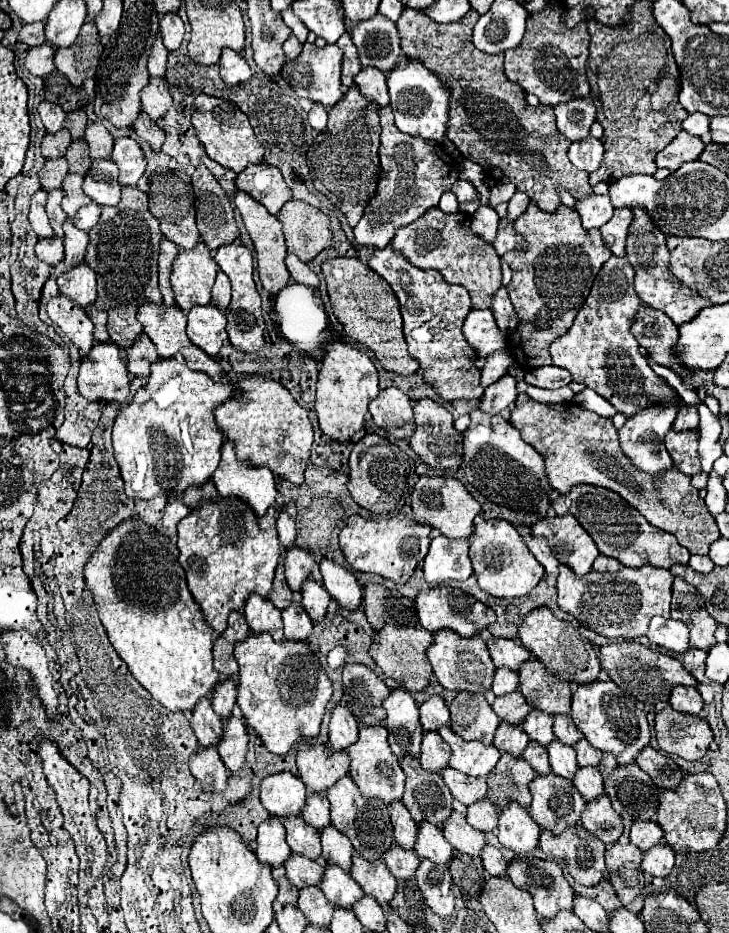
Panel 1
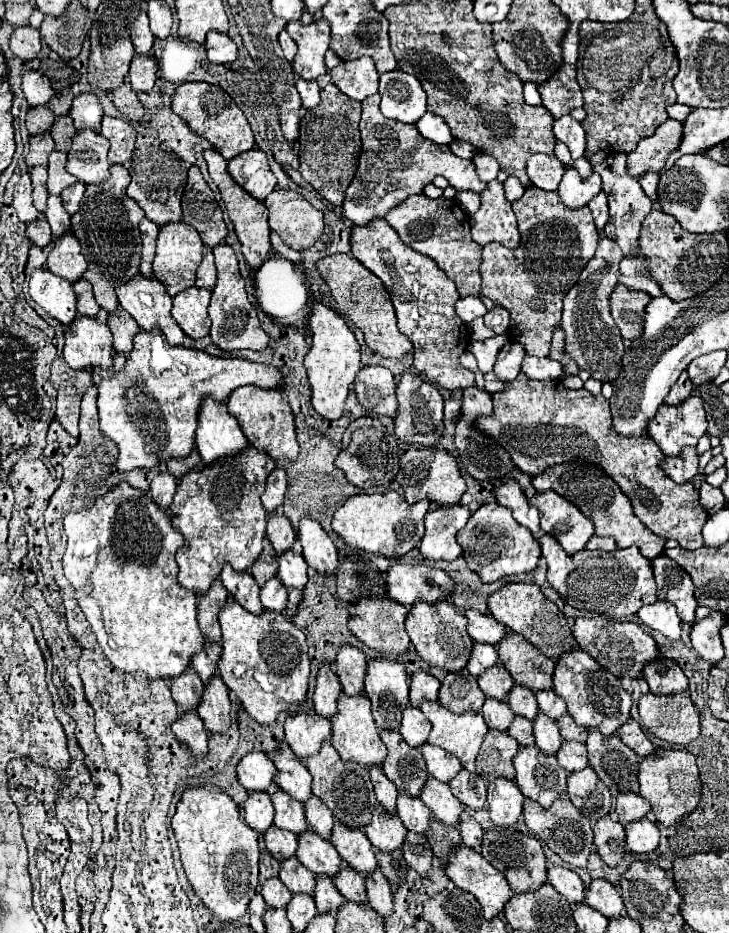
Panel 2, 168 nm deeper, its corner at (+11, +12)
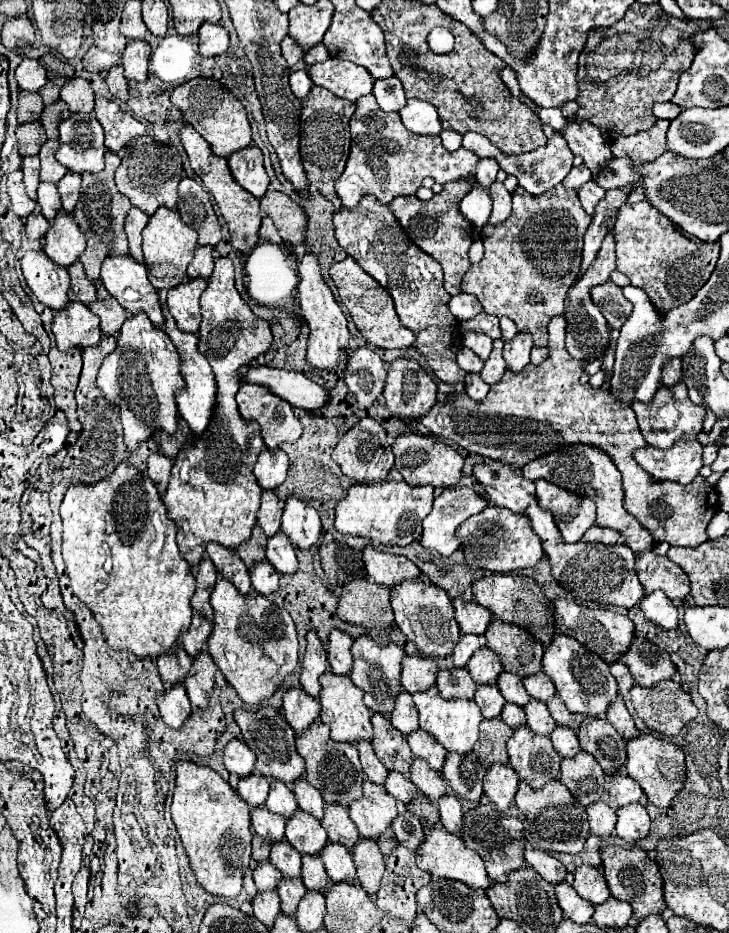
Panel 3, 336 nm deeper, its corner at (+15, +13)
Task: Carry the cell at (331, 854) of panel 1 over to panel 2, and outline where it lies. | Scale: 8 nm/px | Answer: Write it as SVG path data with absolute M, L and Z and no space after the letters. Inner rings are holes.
M312 795L312 797L304 803L304 811L306 811L306 821L308 821L310 829L316 831L318 835L322 835L324 839L330 839L332 825L334 825L334 815L332 815L332 811L330 811L316 795Z

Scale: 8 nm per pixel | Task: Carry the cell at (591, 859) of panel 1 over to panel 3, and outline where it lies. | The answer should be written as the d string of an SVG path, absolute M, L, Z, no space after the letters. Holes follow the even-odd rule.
M552 780L544 784L544 788L540 790L532 790L526 782L520 782L514 802L522 812L526 846L536 850L546 850L546 852L566 852L566 854L582 852L584 842L590 836L586 808L576 804L572 794L560 780Z

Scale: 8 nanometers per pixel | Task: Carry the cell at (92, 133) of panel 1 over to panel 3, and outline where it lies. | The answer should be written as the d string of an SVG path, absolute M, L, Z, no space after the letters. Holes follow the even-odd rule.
M74 78L62 86L60 98L68 104L70 112L80 112L80 114L90 114L94 110L94 92L90 88L88 80Z

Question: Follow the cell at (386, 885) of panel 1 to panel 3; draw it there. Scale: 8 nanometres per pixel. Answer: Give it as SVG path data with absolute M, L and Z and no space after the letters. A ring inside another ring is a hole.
M326 804L322 826L328 830L330 842L342 844L344 848L348 848L348 852L354 852L354 844L360 840L360 834L358 828L352 824L346 806Z

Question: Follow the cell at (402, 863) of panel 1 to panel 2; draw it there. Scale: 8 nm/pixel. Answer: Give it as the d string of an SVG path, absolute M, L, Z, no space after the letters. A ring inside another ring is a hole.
M382 805L376 807L368 825L364 825L364 833L376 849L394 851L400 849L406 837L406 827L402 825L398 815L384 811Z

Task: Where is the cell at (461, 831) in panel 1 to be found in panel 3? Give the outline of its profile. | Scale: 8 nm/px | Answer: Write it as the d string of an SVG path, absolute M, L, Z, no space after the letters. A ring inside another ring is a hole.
M414 758L410 772L412 772L410 780L416 784L416 788L424 796L428 796L428 800L434 800L436 802L436 800L440 800L440 796L446 794L446 788L448 786L446 786L444 778L438 772L434 772L432 768L428 768L428 764L424 760Z

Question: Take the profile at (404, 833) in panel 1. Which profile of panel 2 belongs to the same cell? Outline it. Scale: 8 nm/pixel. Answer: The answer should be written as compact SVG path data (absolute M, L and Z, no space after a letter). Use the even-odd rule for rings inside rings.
M372 765L370 767L370 779L372 779L372 785L374 785L374 793L376 793L378 803L384 805L386 811L394 813L396 811L396 797L398 797L396 785L384 775L382 767L378 767L378 765Z

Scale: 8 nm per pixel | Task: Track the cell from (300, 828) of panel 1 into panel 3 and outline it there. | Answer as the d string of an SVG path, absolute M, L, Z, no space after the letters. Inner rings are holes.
M270 780L270 794L266 798L266 808L288 820L292 816L292 812L298 810L298 804L296 804L294 792L284 782Z

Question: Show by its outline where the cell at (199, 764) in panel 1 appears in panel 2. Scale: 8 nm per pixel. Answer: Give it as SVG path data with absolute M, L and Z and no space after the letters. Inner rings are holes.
M194 709L184 711L174 723L172 723L172 731L178 737L178 741L186 743L194 755L204 755L208 749L208 735L204 729L202 719L198 717L198 713Z

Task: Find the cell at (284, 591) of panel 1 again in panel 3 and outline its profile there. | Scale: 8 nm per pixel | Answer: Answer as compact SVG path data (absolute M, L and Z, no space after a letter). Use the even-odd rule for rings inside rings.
M254 526L252 538L250 538L248 542L240 544L240 546L236 548L236 552L238 552L238 556L244 560L244 564L246 564L248 568L252 568L252 564L266 560L266 556L264 556L264 544L266 544L266 542L268 542L268 538L264 536L262 528L260 528L260 526Z

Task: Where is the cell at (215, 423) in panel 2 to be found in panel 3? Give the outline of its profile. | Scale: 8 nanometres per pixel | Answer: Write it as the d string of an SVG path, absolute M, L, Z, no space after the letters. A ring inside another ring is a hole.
M162 300L162 314L166 318L166 324L164 324L164 332L170 336L170 340L174 342L174 346L178 348L180 356L182 356L182 366L180 366L180 372L188 384L188 388L184 392L180 392L176 396L176 402L178 402L178 412L180 416L188 422L190 430L196 434L196 436L202 436L206 430L208 430L208 424L216 412L216 378L212 376L212 368L206 360L206 356L202 352L198 352L198 338L194 334L186 334L182 330L178 330L172 314L168 312L166 308L166 300Z

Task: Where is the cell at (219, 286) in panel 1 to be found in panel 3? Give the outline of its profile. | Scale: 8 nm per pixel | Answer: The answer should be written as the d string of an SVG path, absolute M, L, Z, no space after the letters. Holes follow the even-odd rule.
M198 246L194 260L188 264L188 278L204 278L208 280L212 274L212 246Z

